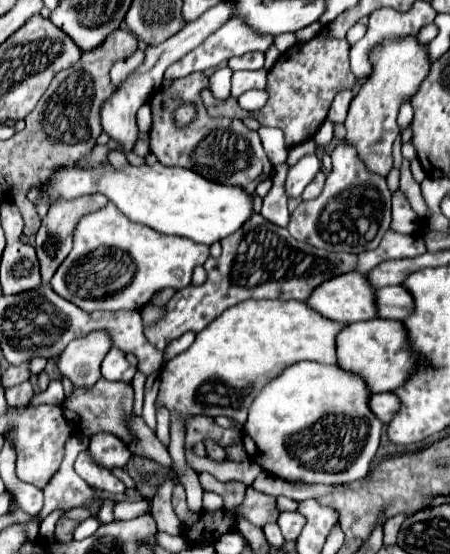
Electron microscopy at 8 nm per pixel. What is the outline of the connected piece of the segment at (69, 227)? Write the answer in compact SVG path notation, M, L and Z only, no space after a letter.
M95 193L95 197L77 197L75 201L55 201L55 205L49 207L47 215L41 221L37 237L35 237L35 249L37 249L37 257L39 257L39 263L41 263L41 277L43 277L45 285L49 283L49 279L53 277L57 267L63 263L63 259L71 251L73 231L75 231L75 225L79 223L79 217L85 217L87 213L99 211L99 207L103 207L107 203L109 203L107 197L103 197L101 193Z

